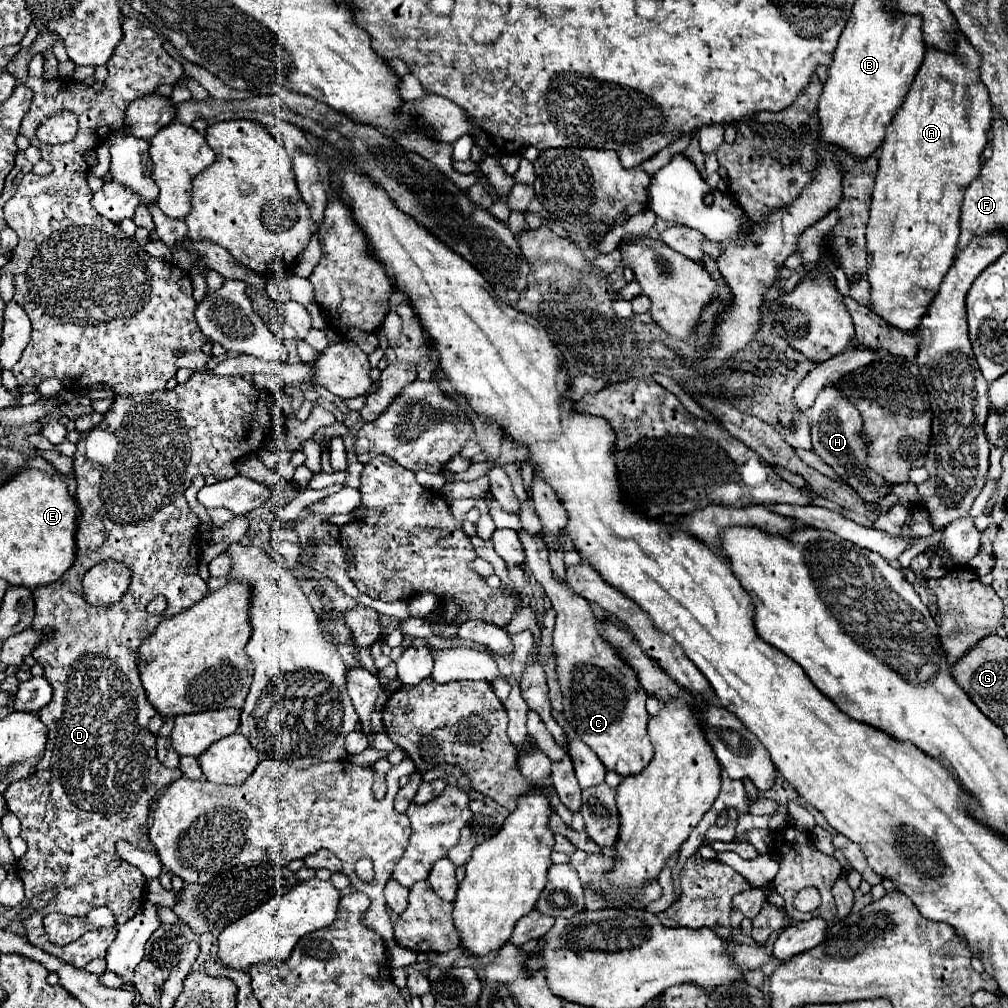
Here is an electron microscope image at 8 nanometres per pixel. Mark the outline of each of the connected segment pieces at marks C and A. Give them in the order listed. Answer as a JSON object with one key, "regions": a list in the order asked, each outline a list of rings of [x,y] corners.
{"regions":[[[[518,529],[518,535],[524,545],[526,567],[544,587],[556,611],[552,645],[568,723],[578,733],[578,737],[600,757],[606,769],[616,771],[622,777],[640,773],[652,761],[652,743],[646,731],[646,723],[650,719],[644,707],[646,691],[642,691],[634,671],[622,663],[622,657],[602,641],[588,601],[578,593],[572,593],[560,579],[554,579],[542,535],[530,535],[526,529]]],[[[964,35],[958,37],[956,55],[926,49],[924,63],[916,73],[904,105],[888,125],[886,141],[880,149],[872,211],[866,229],[870,309],[888,325],[894,325],[904,333],[914,333],[918,329],[922,315],[930,307],[944,275],[954,263],[958,251],[958,219],[964,189],[980,173],[980,157],[988,143],[992,111],[988,91],[982,87],[978,77],[978,67],[980,57]]]]}

